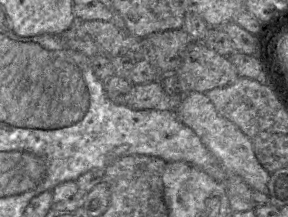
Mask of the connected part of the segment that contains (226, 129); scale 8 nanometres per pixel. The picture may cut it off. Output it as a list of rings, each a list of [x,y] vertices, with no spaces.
[[[205,93],[185,94],[176,110],[179,120],[190,127],[228,174],[240,176],[252,190],[265,190],[270,173],[259,163],[250,139],[230,120],[220,115]]]

